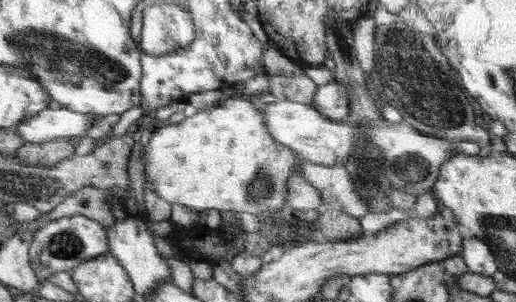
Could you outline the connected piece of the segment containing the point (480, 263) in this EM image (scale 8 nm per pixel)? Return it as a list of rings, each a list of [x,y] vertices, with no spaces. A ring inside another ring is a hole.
[[[476,237],[463,239],[460,252],[470,273],[491,276],[499,270],[498,264],[490,248],[483,240]]]

